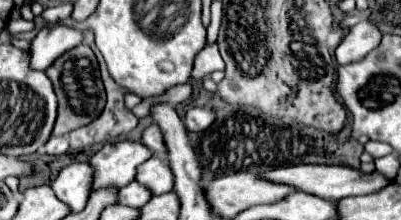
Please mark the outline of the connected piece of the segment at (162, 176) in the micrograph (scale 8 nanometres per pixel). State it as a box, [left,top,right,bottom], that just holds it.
[135,158,173,196]

